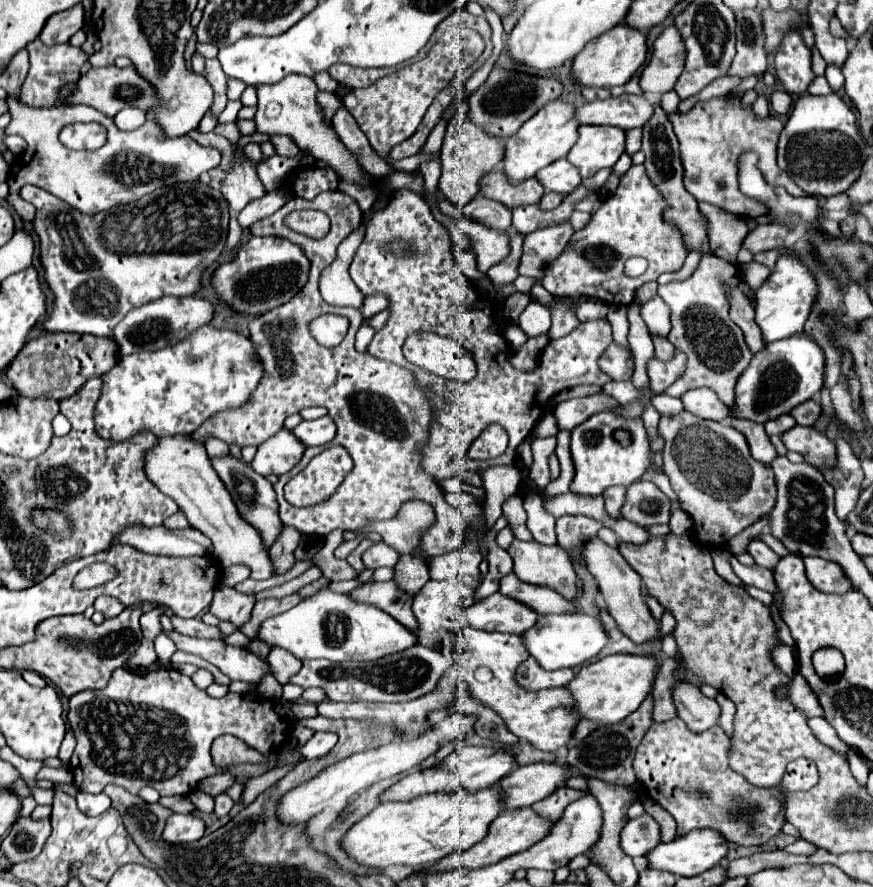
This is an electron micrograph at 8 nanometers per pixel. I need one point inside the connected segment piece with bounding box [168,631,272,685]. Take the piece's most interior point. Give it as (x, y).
(238, 663)

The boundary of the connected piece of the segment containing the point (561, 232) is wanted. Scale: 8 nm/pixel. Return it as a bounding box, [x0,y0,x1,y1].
[518,223,574,279]

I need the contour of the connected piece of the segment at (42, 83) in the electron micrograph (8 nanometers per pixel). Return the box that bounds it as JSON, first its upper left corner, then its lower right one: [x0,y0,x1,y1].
[20,39,90,107]

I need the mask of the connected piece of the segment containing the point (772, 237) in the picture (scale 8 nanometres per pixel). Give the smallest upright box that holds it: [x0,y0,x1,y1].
[742,225,788,255]

